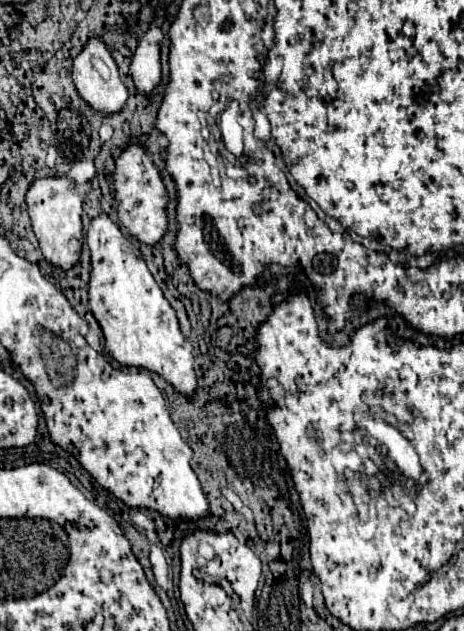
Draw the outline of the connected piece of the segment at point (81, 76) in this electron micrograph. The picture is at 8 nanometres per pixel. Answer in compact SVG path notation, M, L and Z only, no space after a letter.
M90 36L86 46L82 48L82 52L74 58L74 66L72 66L72 80L76 84L76 90L78 94L98 112L102 114L112 114L112 112L118 112L128 94L126 94L126 86L124 82L120 80L120 72L118 72L118 66L114 62L114 58L110 56L104 40L100 36Z

